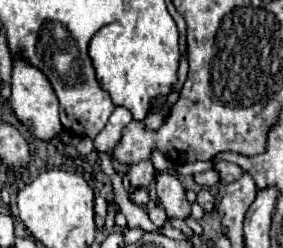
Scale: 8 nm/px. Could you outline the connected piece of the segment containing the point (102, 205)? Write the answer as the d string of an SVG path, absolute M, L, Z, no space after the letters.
M99 196L99 198L95 198L95 224L99 230L105 224L105 216L107 216L107 202Z

